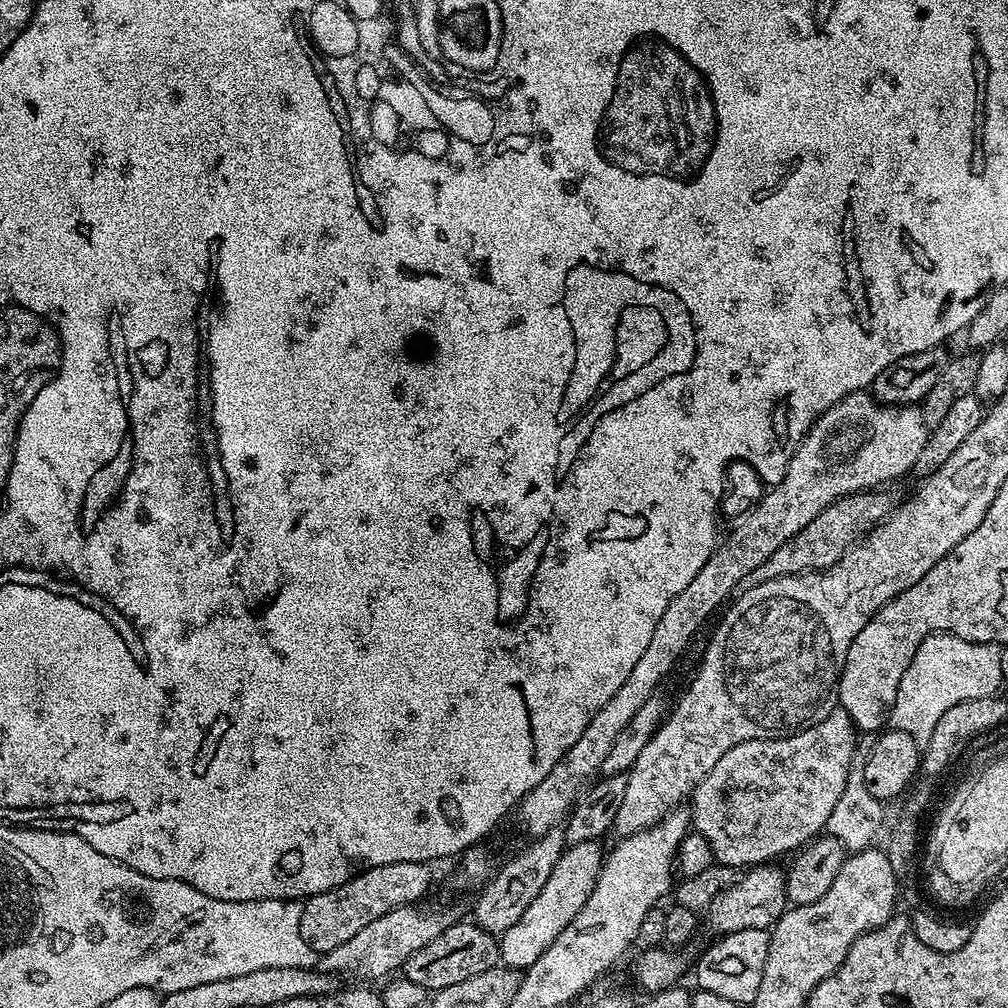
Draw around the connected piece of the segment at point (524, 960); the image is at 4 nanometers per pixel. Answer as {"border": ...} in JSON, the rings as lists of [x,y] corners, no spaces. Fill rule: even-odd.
{"border":[[[578,842],[565,847],[564,853],[558,858],[554,866],[554,874],[546,878],[546,886],[534,898],[534,902],[506,930],[498,940],[499,943],[499,963],[503,967],[515,970],[526,970],[570,926],[573,918],[586,906],[586,898],[594,890],[596,880],[600,877],[600,867],[606,859],[605,849],[600,849],[601,845],[596,842]]]}

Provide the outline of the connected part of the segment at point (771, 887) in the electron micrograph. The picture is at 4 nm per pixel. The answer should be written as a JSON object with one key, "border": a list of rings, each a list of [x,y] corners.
{"border":[[[752,866],[743,873],[737,884],[724,886],[706,909],[708,924],[716,934],[727,934],[738,930],[765,930],[780,919],[780,915],[789,907],[788,882],[785,873],[776,866]]]}

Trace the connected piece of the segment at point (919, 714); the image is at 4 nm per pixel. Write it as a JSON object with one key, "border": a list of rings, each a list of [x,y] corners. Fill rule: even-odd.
{"border":[[[948,632],[927,636],[918,646],[906,674],[902,676],[896,695],[896,706],[890,713],[890,720],[896,723],[893,724],[895,731],[910,734],[917,742],[927,742],[946,710],[970,699],[997,695],[1000,683],[1005,683],[1005,680],[1002,674],[1000,648],[997,645],[966,642]]]}

